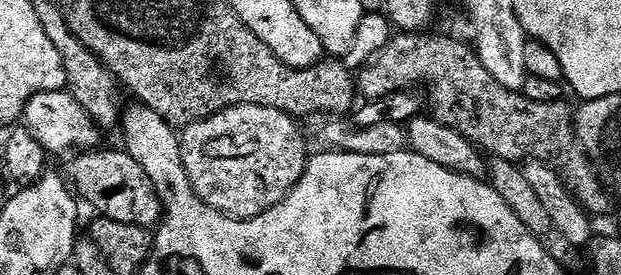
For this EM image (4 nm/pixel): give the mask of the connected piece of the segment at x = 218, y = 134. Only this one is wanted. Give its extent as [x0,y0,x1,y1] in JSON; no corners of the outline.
[181,104,308,219]

